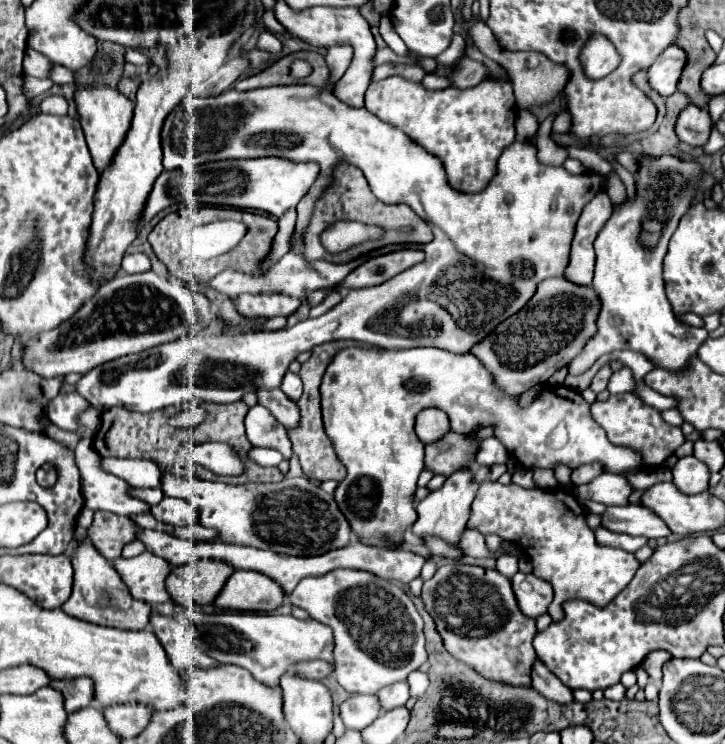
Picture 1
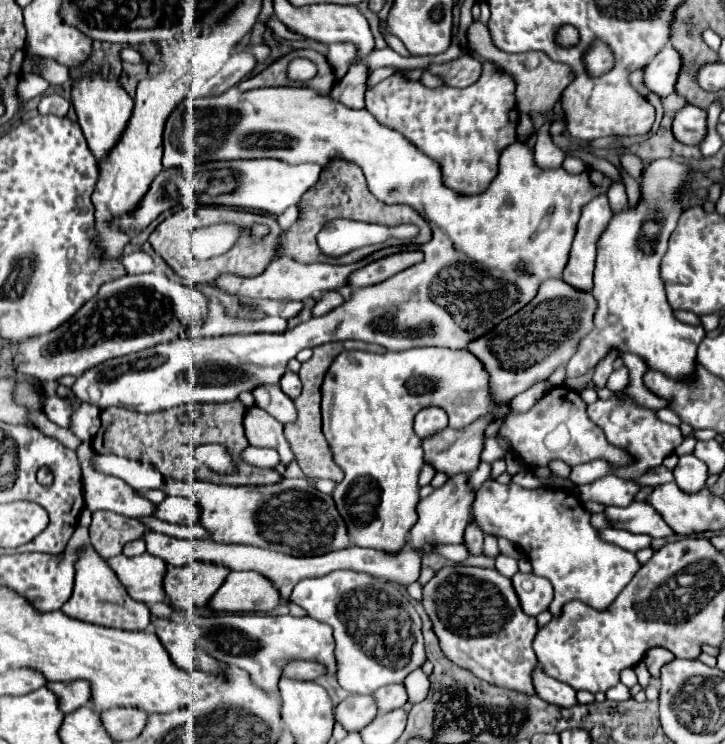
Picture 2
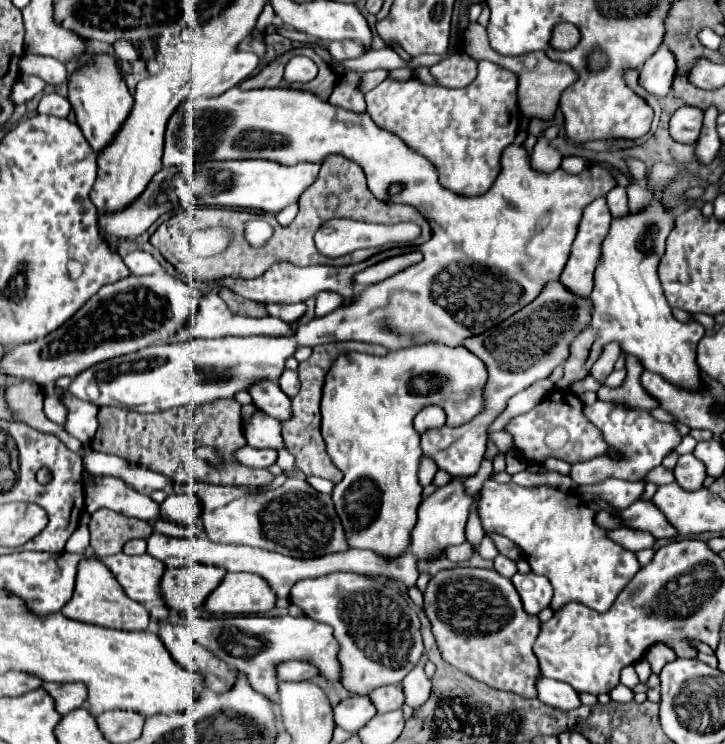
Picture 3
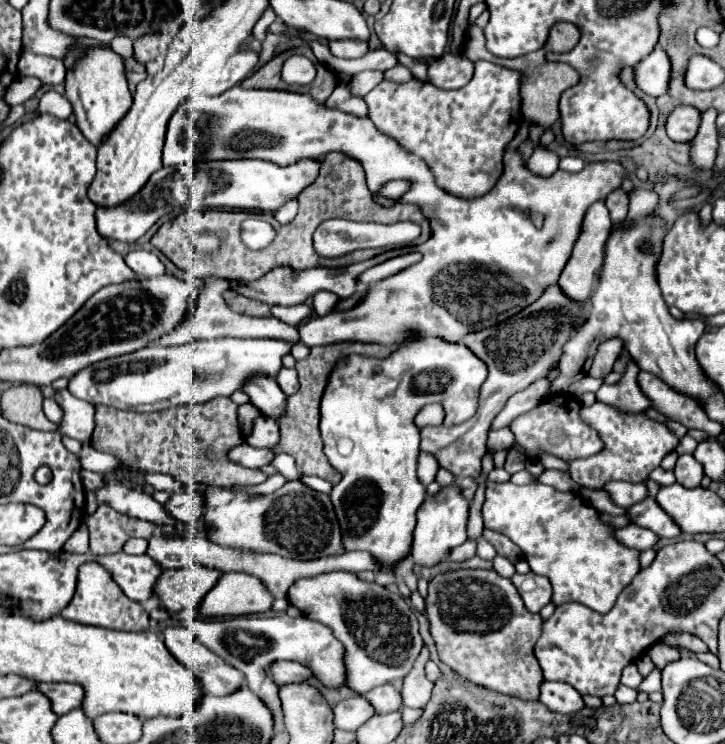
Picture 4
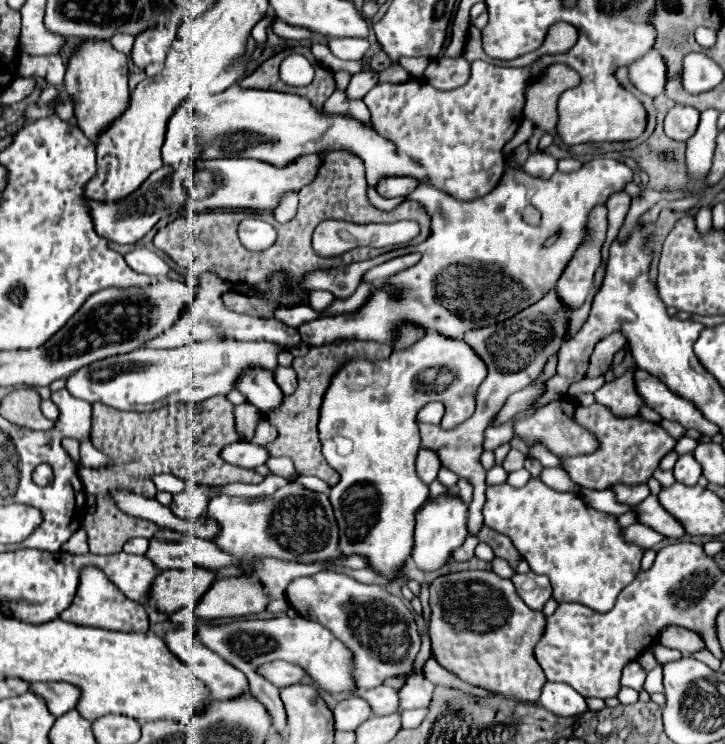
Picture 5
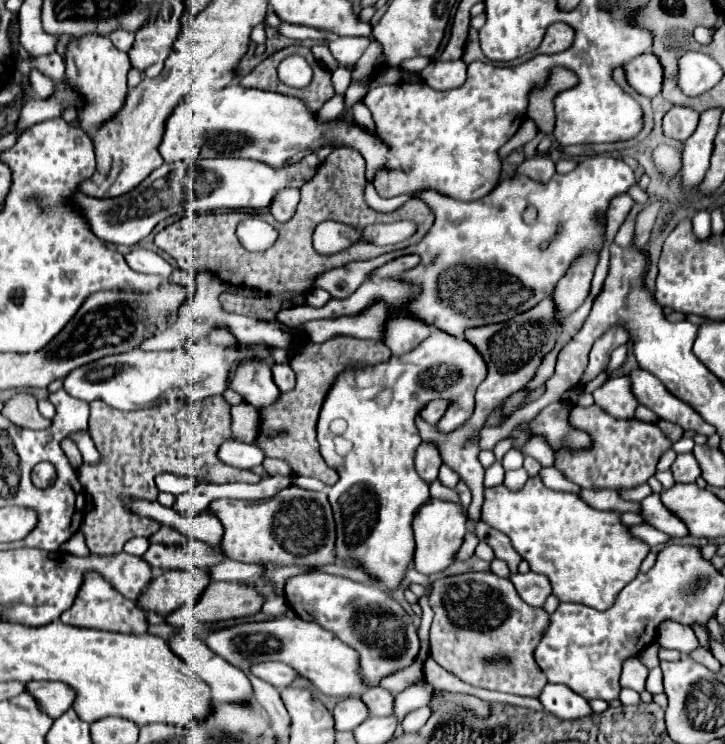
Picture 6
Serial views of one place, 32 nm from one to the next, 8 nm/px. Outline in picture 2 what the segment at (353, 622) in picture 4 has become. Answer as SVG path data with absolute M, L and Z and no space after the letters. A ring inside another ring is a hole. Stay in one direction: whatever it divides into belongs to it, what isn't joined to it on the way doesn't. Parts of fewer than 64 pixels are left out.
M334 570L320 578L306 578L296 584L290 594L290 602L298 604L308 612L310 618L330 624L336 638L336 662L338 662L338 684L356 694L372 694L382 686L404 682L404 678L420 668L426 662L424 638L422 638L422 620L416 614L414 606L402 596L400 588L388 580L374 578L364 572L354 570Z

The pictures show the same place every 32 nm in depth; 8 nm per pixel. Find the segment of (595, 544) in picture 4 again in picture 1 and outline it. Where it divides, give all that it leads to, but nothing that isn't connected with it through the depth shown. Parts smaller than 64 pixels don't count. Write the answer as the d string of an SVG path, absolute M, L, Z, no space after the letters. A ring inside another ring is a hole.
M482 482L472 514L466 524L482 534L498 534L508 542L520 544L534 564L534 576L548 580L554 588L554 600L548 614L554 622L564 618L562 602L568 598L584 598L596 606L608 604L634 578L640 562L634 554L598 546L594 532L586 526L586 510L566 490L538 490L516 484L502 486L500 482Z

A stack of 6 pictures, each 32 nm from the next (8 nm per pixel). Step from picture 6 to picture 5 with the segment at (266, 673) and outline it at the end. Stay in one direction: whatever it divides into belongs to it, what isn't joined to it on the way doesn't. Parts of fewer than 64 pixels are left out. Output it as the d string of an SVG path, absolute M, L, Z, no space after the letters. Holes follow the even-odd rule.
M268 662L266 666L260 666L260 674L264 678L268 678L274 686L278 688L284 688L284 686L290 686L290 684L298 684L306 672L296 666L296 664L290 664L290 662Z

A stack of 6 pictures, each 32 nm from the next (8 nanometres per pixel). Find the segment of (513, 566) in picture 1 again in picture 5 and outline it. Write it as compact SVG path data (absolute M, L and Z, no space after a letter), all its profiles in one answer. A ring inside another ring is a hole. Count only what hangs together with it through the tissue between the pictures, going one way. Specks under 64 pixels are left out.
M494 558L494 560L492 560L492 570L494 570L498 576L502 576L502 578L510 578L510 576L514 574L512 566L510 566L504 558Z

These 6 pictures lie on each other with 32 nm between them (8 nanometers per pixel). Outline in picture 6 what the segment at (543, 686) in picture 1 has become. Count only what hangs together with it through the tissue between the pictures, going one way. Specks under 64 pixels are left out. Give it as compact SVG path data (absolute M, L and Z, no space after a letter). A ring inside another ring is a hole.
M546 684L540 694L540 702L548 712L560 716L562 720L580 718L592 712L588 702L564 684Z

